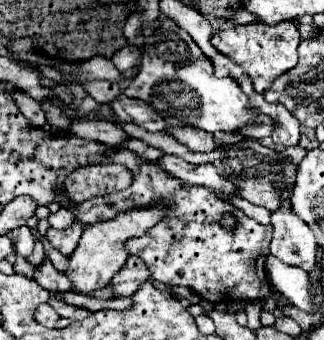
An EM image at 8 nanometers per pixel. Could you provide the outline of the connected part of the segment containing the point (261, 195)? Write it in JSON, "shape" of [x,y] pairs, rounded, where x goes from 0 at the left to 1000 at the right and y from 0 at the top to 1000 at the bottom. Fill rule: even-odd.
{"shape":[[[315,309],[315,321],[309,321],[302,332],[309,332],[327,356],[346,356],[346,362],[370,368],[370,374],[389,385],[395,403],[432,409],[432,415],[444,415],[444,421],[494,438],[500,450],[549,456],[549,462],[562,462],[568,474],[586,474],[586,479],[605,479],[605,485],[617,485],[617,479],[654,479],[691,526],[716,526],[716,538],[722,538],[722,550],[735,550],[735,574],[741,574],[747,585],[765,585],[772,597],[809,603],[809,609],[821,609],[821,615],[833,615],[833,621],[846,621],[846,615],[864,603],[864,562],[852,556],[852,538],[846,538],[852,521],[858,521],[864,509],[877,509],[895,538],[914,526],[914,491],[907,491],[889,468],[877,468],[870,456],[858,456],[852,444],[802,426],[796,415],[741,415],[741,421],[722,421],[722,426],[673,432],[673,438],[642,444],[642,450],[611,450],[611,444],[586,444],[580,432],[562,432],[562,421],[549,421],[531,397],[438,385],[438,374],[426,374],[426,368],[414,368],[414,362],[370,356],[370,350],[346,332],[340,309]]]}

